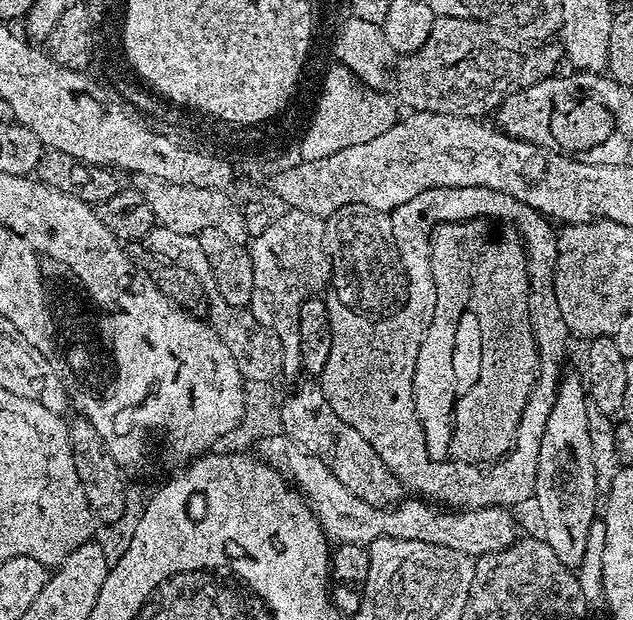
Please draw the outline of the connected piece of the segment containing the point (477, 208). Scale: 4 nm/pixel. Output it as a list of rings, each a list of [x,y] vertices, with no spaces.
[[[483,187],[470,189],[429,189],[426,193],[415,195],[413,201],[400,205],[394,209],[390,221],[392,223],[392,237],[397,235],[397,225],[428,224],[432,216],[447,215],[450,207],[459,207],[461,217],[465,221],[518,221],[527,227],[527,241],[525,256],[529,266],[529,322],[533,328],[533,344],[539,358],[539,372],[533,390],[529,392],[527,403],[523,407],[521,422],[517,428],[517,439],[514,441],[507,459],[496,462],[483,479],[483,495],[468,495],[474,503],[482,506],[500,503],[506,507],[516,507],[520,501],[525,501],[537,492],[535,479],[539,467],[539,443],[543,439],[543,431],[547,427],[547,417],[551,415],[551,407],[557,398],[557,386],[562,376],[561,364],[565,361],[565,340],[570,340],[571,334],[565,328],[563,315],[559,315],[559,303],[555,299],[553,290],[553,268],[557,262],[557,238],[551,231],[550,222],[536,213],[531,207],[511,199],[511,195],[503,195],[499,191],[491,191]]]

